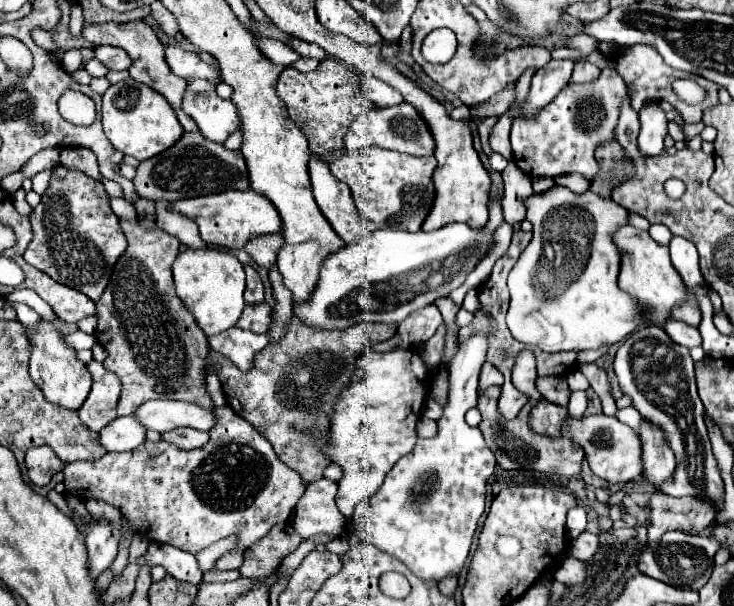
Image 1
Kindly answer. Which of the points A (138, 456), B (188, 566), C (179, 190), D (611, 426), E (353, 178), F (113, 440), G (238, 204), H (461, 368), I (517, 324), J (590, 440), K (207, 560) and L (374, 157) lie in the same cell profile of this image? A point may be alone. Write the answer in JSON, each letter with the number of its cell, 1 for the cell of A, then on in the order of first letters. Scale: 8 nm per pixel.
{"A":1,"B":2,"C":3,"D":4,"E":5,"F":6,"G":7,"H":8,"I":9,"J":4,"K":10,"L":5}

